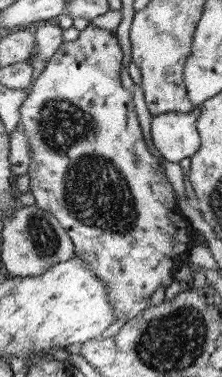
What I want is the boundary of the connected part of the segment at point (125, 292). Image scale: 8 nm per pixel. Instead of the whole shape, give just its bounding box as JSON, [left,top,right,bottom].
[18,24,193,322]

